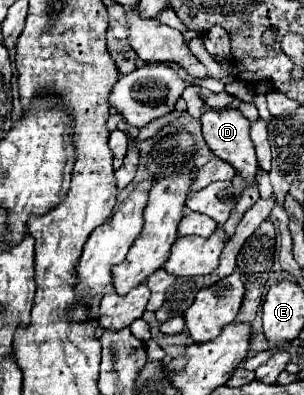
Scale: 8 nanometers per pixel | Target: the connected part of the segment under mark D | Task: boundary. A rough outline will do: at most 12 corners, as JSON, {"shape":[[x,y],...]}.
{"shape":[[207,109],[203,137],[247,183],[257,173],[251,123],[239,109]]}

